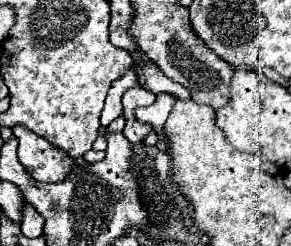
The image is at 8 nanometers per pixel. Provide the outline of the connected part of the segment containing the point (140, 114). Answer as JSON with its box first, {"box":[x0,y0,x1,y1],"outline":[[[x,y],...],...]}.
{"box":[134,93,176,135],"outline":[[[160,93],[160,95],[156,95],[156,101],[154,101],[150,107],[138,107],[138,109],[134,111],[134,117],[136,117],[140,123],[152,125],[152,131],[154,131],[156,135],[162,135],[164,121],[168,119],[168,115],[170,115],[170,111],[172,111],[174,101],[176,101],[174,95]]]}

